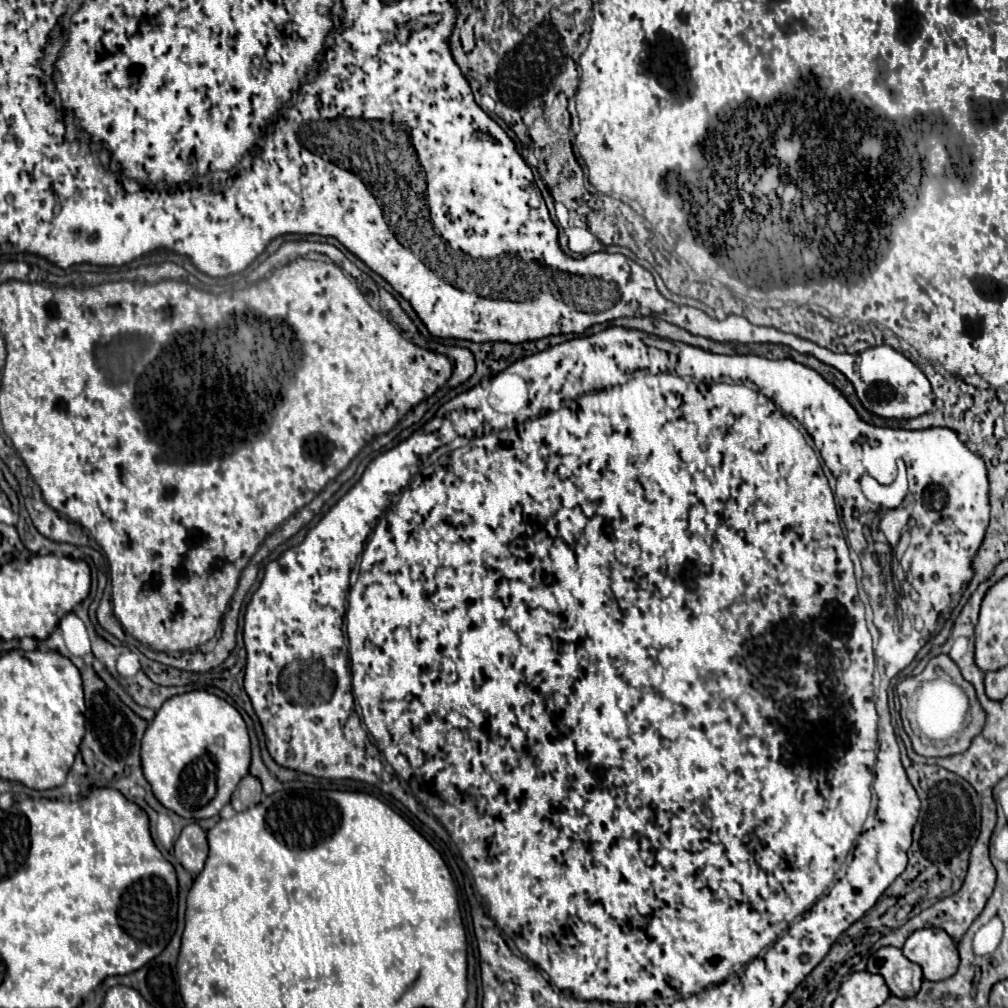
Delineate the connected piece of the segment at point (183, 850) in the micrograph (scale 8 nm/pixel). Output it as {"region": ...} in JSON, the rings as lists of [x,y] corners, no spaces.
{"region":[[[194,822],[188,824],[180,838],[174,844],[174,852],[176,852],[176,860],[188,870],[192,872],[192,876],[198,876],[204,868],[206,856],[208,856],[208,842],[204,836],[204,830]]]}

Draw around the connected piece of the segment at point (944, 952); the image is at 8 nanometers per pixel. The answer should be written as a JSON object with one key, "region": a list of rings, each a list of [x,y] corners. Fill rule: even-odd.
{"region":[[[940,928],[916,930],[908,936],[904,956],[924,968],[924,978],[938,982],[956,974],[958,950],[954,940]]]}

